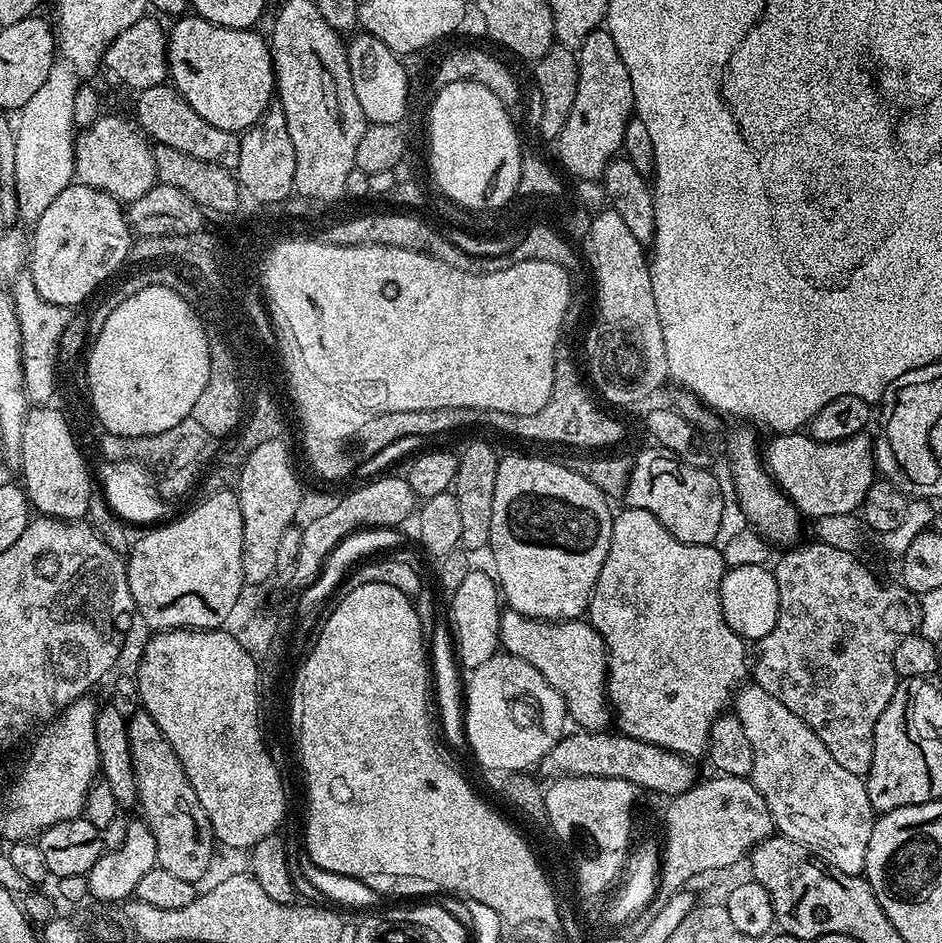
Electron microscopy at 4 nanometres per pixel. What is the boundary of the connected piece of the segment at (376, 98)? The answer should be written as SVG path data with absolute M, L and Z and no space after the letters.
M358 32L347 45L351 78L365 118L371 124L400 124L408 106L410 81L399 55L390 51L380 39L365 32Z

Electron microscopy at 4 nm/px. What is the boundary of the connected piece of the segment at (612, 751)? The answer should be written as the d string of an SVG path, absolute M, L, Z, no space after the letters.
M601 730L599 732L573 731L565 735L563 747L568 747L568 757L564 760L563 771L577 776L597 776L598 778L618 778L628 780L637 789L657 792L663 798L671 798L690 790L697 783L696 768L684 756L679 756L676 750L658 744L647 744L626 736L616 730Z

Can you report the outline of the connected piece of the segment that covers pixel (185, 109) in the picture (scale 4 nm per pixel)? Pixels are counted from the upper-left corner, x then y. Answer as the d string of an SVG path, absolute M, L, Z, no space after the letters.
M175 87L146 88L137 96L140 97L136 100L135 123L149 141L170 146L174 150L182 150L182 154L190 154L206 162L223 164L229 170L236 169L240 153L240 136L235 132L218 130L218 126L210 126L210 122L206 122L206 118L202 118L198 110L194 110L194 106L190 106L180 97Z

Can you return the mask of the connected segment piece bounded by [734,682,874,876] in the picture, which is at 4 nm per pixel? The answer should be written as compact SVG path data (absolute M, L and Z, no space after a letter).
M741 683L734 692L734 715L744 727L753 753L753 768L750 775L752 784L762 794L772 815L775 831L806 846L815 856L821 856L837 872L847 876L863 873L866 850L870 842L870 830L874 823L874 809L868 797L867 783L861 777L842 770L838 762L826 750L819 731L810 728L802 718L798 718L774 694L770 694L761 684Z

